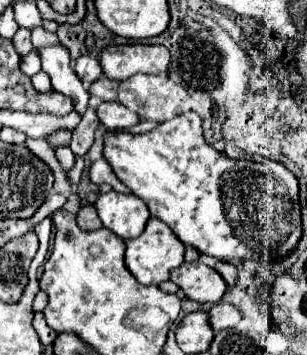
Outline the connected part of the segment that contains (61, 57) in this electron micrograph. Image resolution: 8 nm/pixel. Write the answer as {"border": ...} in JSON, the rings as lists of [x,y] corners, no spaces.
{"border":[[[57,44],[57,46],[49,46],[49,48],[41,48],[39,56],[43,62],[43,70],[51,76],[53,90],[69,96],[75,104],[75,112],[79,116],[83,116],[83,112],[87,110],[89,92],[85,92],[75,70],[71,70],[69,50],[65,46]]]}

